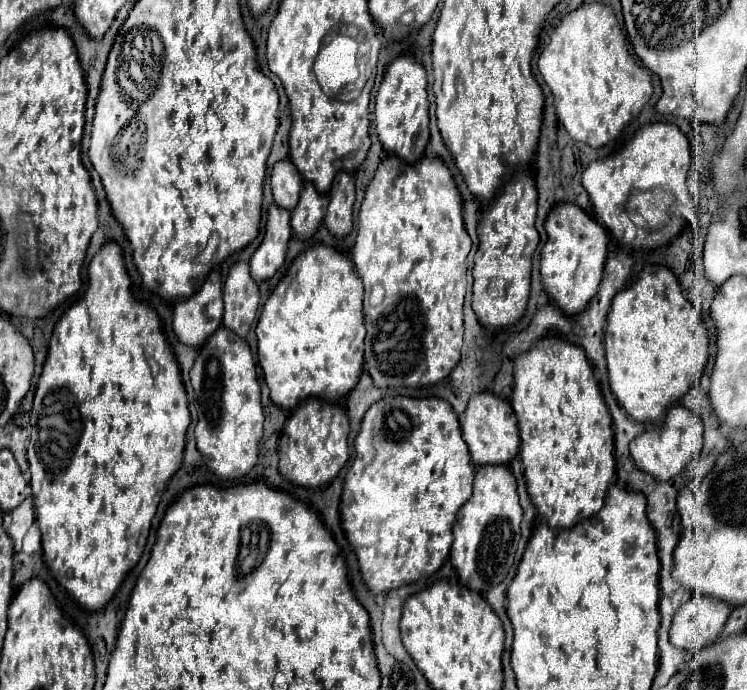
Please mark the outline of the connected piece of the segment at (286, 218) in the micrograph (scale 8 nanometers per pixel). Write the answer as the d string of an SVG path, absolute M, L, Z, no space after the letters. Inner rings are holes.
M271 205L269 207L269 221L267 221L267 231L265 239L259 245L259 249L251 257L251 275L257 283L271 279L277 269L285 263L285 253L287 253L287 243L291 239L291 213L283 207Z

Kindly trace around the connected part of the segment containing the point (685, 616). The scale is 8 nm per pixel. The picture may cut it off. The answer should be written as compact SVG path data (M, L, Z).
M693 595L677 609L677 615L673 617L671 643L679 649L699 653L721 635L731 609L731 605L717 599Z

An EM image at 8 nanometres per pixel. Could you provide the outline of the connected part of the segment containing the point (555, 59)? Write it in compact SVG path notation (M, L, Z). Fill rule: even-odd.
M601 3L583 5L561 21L561 25L551 33L549 45L545 47L545 51L541 51L539 71L555 95L559 123L575 141L581 141L589 147L603 147L613 141L621 133L621 129L641 113L641 109L653 95L651 75L643 67L639 67L639 63L627 51L625 35L613 15L613 9Z

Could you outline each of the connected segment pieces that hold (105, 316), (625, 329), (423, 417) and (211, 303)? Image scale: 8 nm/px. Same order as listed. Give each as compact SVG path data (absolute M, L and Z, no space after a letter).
M111 241L111 243L105 243L103 249L91 259L89 263L89 286L81 297L75 296L76 295L72 298L80 299L78 301L72 299L72 301L76 302L72 304L67 313L59 319L59 323L57 323L55 329L53 329L53 337L51 337L51 343L49 343L49 355L47 355L45 365L43 365L43 373L41 373L41 377L39 377L39 381L37 381L35 399L33 399L33 409L31 409L31 427L33 427L33 431L31 431L31 439L29 439L27 459L29 459L29 471L31 471L31 489L33 489L33 503L35 503L35 519L37 519L39 531L41 531L43 561L45 561L45 565L49 567L49 571L53 573L53 577L59 581L59 585L65 587L65 589L75 597L75 601L77 601L81 607L85 607L87 611L93 611L93 613L95 613L95 611L103 611L103 609L107 607L107 603L115 597L115 593L119 591L119 587L121 587L125 575L137 565L137 561L139 561L139 557L141 557L141 553L143 553L143 549L145 549L147 535L149 535L149 529L151 529L151 519L155 517L157 505L159 505L159 501L161 501L161 493L165 491L165 487L167 487L169 479L173 477L173 473L181 467L181 461L183 461L183 447L185 447L185 433L187 433L187 427L189 427L189 423L191 423L191 415L189 415L189 407L187 407L187 393L185 393L185 387L183 387L181 371L179 371L179 365L177 365L177 361L175 361L175 355L173 355L171 347L169 347L167 341L165 341L165 335L159 317L151 307L147 307L145 303L139 303L139 301L133 299L133 295L131 295L131 281L129 281L129 275L127 275L127 271L125 271L123 255L121 255L121 249L119 249L117 243L113 243L113 241Z
M645 267L637 281L619 291L613 299L609 327L605 331L605 351L609 385L617 401L635 421L645 425L661 425L669 407L679 403L701 377L709 359L709 335L699 313L683 295L675 275L667 267Z
M385 397L367 409L355 439L355 459L345 475L339 513L345 535L355 549L363 581L371 593L389 593L401 585L415 583L419 577L433 575L443 565L451 551L451 527L457 511L473 493L473 475L459 419L455 419L447 401L439 397Z
M211 271L203 287L189 299L175 303L173 333L183 345L203 347L209 335L221 325L223 283L217 271Z

